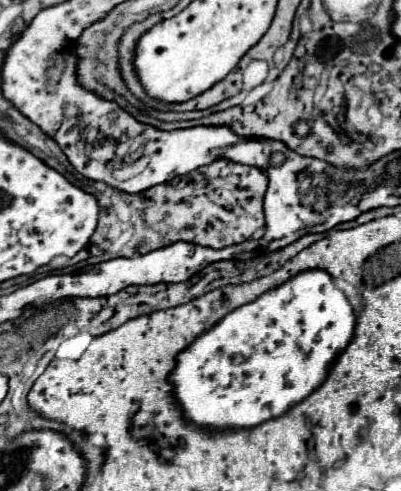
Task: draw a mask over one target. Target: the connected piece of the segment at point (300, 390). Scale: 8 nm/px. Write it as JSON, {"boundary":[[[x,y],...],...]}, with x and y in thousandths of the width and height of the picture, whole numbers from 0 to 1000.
{"boundary":[[[786,546],[746,554],[711,578],[651,599],[636,615],[571,635],[526,672],[491,684],[441,721],[441,741],[421,766],[436,819],[466,859],[511,872],[516,880],[631,872],[676,851],[696,851],[815,774],[820,749],[880,688],[885,656],[890,644],[875,615],[810,550]]]}

